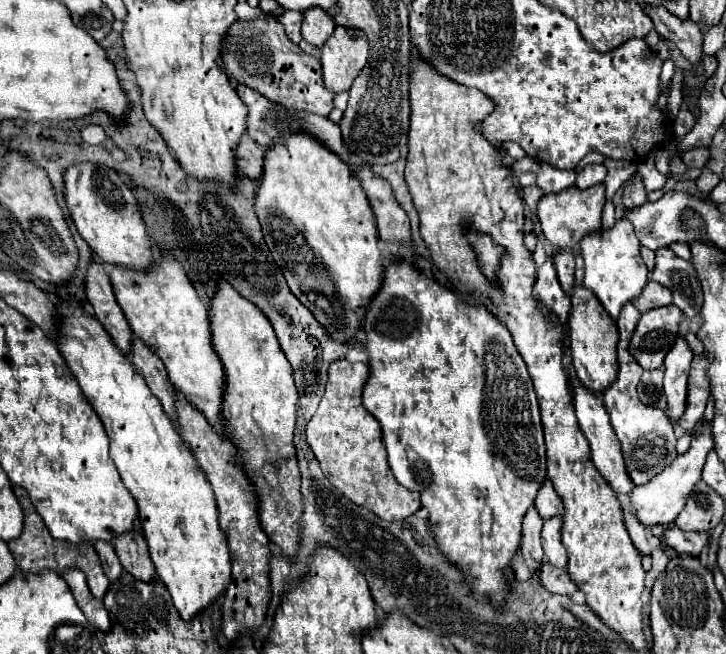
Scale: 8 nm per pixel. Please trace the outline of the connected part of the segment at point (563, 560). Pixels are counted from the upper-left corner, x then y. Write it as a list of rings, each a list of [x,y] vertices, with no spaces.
[[[553,517],[545,521],[543,531],[541,531],[545,557],[555,567],[567,567],[567,553],[561,543],[561,525],[563,525],[561,517]]]

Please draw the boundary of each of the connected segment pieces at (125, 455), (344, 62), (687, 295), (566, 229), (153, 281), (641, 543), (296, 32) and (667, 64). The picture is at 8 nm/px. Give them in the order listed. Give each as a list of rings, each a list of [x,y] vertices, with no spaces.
[[[65,303],[59,307],[61,315],[61,335],[57,345],[65,357],[71,373],[77,377],[87,401],[93,405],[101,417],[105,431],[111,441],[111,459],[119,469],[125,487],[131,491],[139,505],[139,521],[149,545],[151,559],[157,567],[157,577],[165,583],[171,593],[173,605],[177,607],[181,619],[191,621],[211,603],[219,601],[231,579],[231,555],[225,533],[219,527],[219,511],[215,509],[215,495],[205,473],[199,469],[189,447],[177,433],[175,425],[165,415],[159,399],[149,391],[143,377],[135,371],[129,357],[125,357],[117,347],[113,347],[111,337],[101,327],[101,323],[91,317],[79,303]]]
[[[337,27],[331,39],[321,47],[323,83],[329,91],[349,91],[355,77],[369,61],[369,45],[365,35],[357,31],[357,39],[347,35],[345,27]]]
[[[669,247],[655,251],[655,269],[651,271],[651,279],[671,289],[673,303],[687,317],[695,317],[697,311],[701,311],[703,291],[697,271],[693,271],[693,263],[677,257]]]
[[[605,185],[589,187],[585,191],[577,187],[569,187],[561,193],[549,193],[539,201],[539,223],[543,229],[543,235],[549,243],[553,243],[559,249],[577,249],[579,241],[601,229],[601,213],[605,205]]]
[[[163,257],[149,273],[113,267],[111,285],[119,307],[123,309],[133,333],[143,339],[167,367],[169,379],[211,425],[225,425],[221,415],[221,397],[225,393],[225,369],[211,343],[209,313],[185,275],[181,263]]]
[[[625,511],[623,515],[625,515],[625,525],[627,525],[627,531],[633,539],[633,545],[637,547],[637,551],[641,555],[651,555],[655,549],[661,547],[659,537],[655,537],[651,531],[647,531],[647,527],[637,521],[633,511]]]
[[[285,11],[281,15],[281,23],[285,25],[285,33],[293,43],[299,43],[301,37],[301,23],[303,23],[303,13],[299,11]]]
[[[667,59],[663,62],[660,75],[661,94],[665,93],[674,75],[675,65],[672,59]]]

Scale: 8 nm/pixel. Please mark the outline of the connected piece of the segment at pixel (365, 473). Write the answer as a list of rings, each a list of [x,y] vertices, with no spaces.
[[[345,359],[331,363],[325,395],[315,417],[307,423],[307,443],[321,471],[349,501],[367,507],[385,521],[401,521],[413,515],[421,507],[421,501],[417,493],[399,485],[389,469],[381,443],[381,425],[361,401],[367,379],[369,367],[365,363],[349,363]]]

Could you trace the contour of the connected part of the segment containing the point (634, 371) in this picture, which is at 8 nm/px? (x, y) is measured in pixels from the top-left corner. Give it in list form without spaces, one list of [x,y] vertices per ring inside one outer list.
[[[625,305],[619,319],[617,319],[617,327],[619,327],[619,377],[617,381],[603,393],[603,403],[611,415],[611,425],[621,441],[621,449],[623,449],[623,457],[625,457],[625,465],[629,471],[629,477],[635,485],[643,485],[647,483],[651,477],[655,477],[657,473],[661,473],[675,457],[675,443],[677,437],[673,433],[673,423],[669,421],[669,417],[665,415],[665,411],[649,411],[647,405],[641,403],[639,395],[637,395],[637,383],[639,377],[643,373],[641,365],[629,355],[627,347],[629,347],[629,339],[635,331],[635,325],[639,321],[639,311],[633,305]]]

